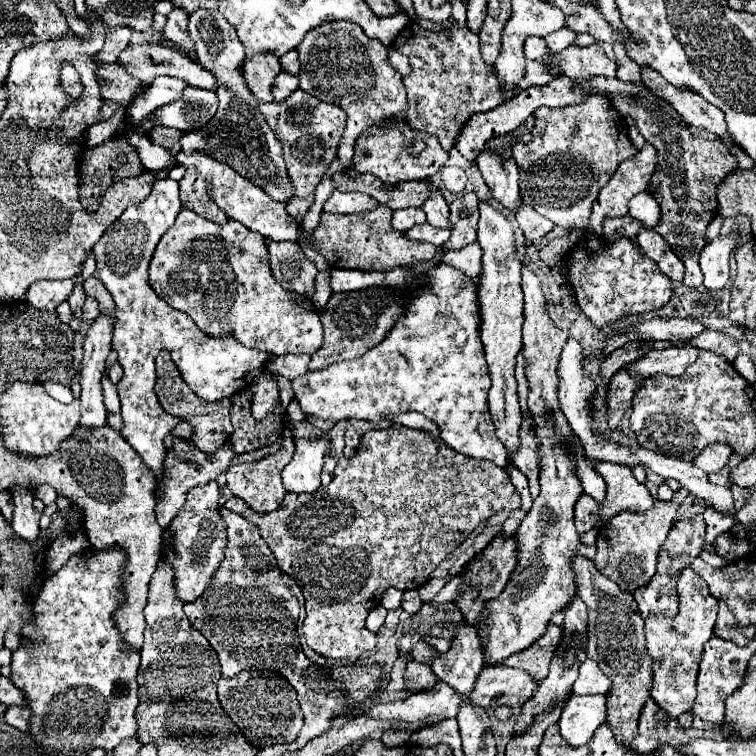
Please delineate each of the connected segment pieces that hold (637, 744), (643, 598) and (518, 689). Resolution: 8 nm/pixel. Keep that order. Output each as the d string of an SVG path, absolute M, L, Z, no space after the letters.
M647 700L639 718L639 734L631 748L637 752L653 752L659 744L675 746L687 744L695 738L723 740L729 738L729 732L723 728L723 724L715 730L683 730L675 720L669 720L653 700Z
M701 514L689 522L675 522L673 524L669 536L661 544L659 560L657 560L657 572L655 572L653 580L645 588L639 588L637 592L633 592L633 598L639 606L639 614L643 618L647 618L651 614L673 618L677 614L677 590L675 590L675 586L677 586L679 574L683 568L689 568L689 564L701 554L703 546L705 546L705 520Z
M495 664L479 672L469 700L483 708L521 706L533 696L535 688L537 684L533 684L533 680L525 676L525 672L517 672L517 668L505 668L501 664Z

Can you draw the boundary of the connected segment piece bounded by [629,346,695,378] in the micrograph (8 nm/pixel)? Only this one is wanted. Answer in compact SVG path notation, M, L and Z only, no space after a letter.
M673 346L665 350L653 350L645 358L629 364L629 368L633 368L643 378L655 376L657 372L665 372L667 376L681 376L693 362L695 360L677 360L677 346Z

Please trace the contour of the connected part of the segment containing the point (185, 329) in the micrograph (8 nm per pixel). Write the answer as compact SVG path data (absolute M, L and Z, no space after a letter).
M171 178L157 180L145 202L129 206L117 222L113 222L101 240L95 244L93 254L97 268L93 276L103 282L115 300L115 332L111 348L117 352L117 362L123 366L123 378L117 384L121 396L121 416L123 428L121 436L137 450L137 454L147 460L163 460L165 446L163 436L167 436L175 424L181 420L171 418L159 406L155 396L155 358L161 350L167 350L189 388L203 400L223 400L233 396L234 391L246 389L265 370L269 353L245 348L233 336L209 336L197 328L191 316L179 310L165 310L165 300L155 294L149 286L147 268L153 256L157 240L163 232L173 226L181 210L179 184Z

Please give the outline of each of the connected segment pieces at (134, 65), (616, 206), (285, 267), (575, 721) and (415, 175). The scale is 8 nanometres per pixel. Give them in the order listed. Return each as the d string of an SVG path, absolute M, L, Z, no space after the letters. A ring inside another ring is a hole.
M139 44L139 46L127 46L119 60L117 60L121 66L125 66L125 70L129 72L129 76L141 80L145 86L149 86L157 76L171 76L171 78L181 78L185 80L189 86L195 86L195 88L205 88L205 90L213 90L217 84L215 76L211 72L207 72L205 68L201 68L195 60L187 58L185 54L173 50L173 48L167 48L167 46L161 46L161 44Z
M647 142L633 158L625 160L617 172L611 176L609 184L599 192L595 204L593 204L593 214L589 218L589 226L587 226L587 232L591 236L601 236L601 228L603 228L603 220L609 218L609 216L627 216L629 212L629 200L639 194L639 192L645 192L647 186L649 186L649 180L655 172L655 166L657 166L657 152L655 148Z
M269 242L269 262L275 280L301 296L311 298L317 268L305 260L297 242Z
M571 696L563 706L559 728L563 738L573 744L581 746L591 740L593 732L605 722L605 696Z
M395 120L393 124L389 124L387 128L381 128L381 124L375 124L371 128L367 128L357 140L355 140L355 154L353 154L353 168L357 172L371 172L375 176L379 176L385 184L401 184L401 182L409 182L409 180L425 180L431 178L433 174L439 172L439 168L447 162L449 152L445 152L437 140L437 136L431 134L423 134L423 132L415 132L413 128L409 128L409 124L405 120ZM421 136L421 140L425 140L427 148L419 154L419 156L409 156L401 144L409 144L409 140Z

